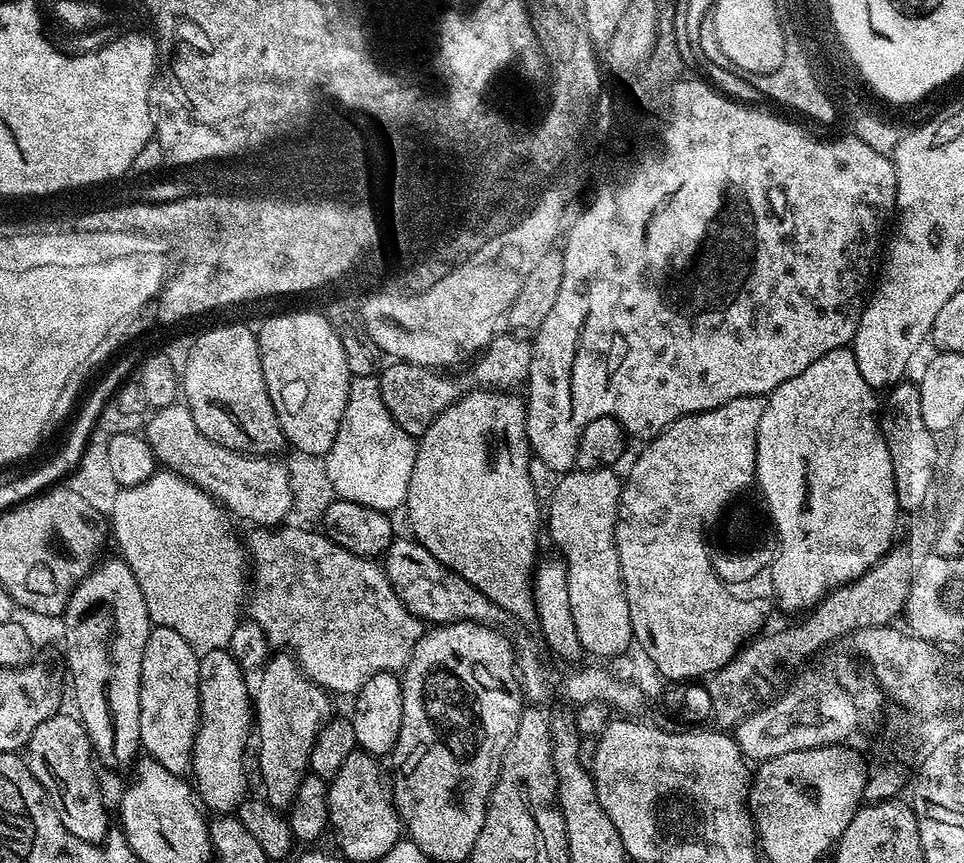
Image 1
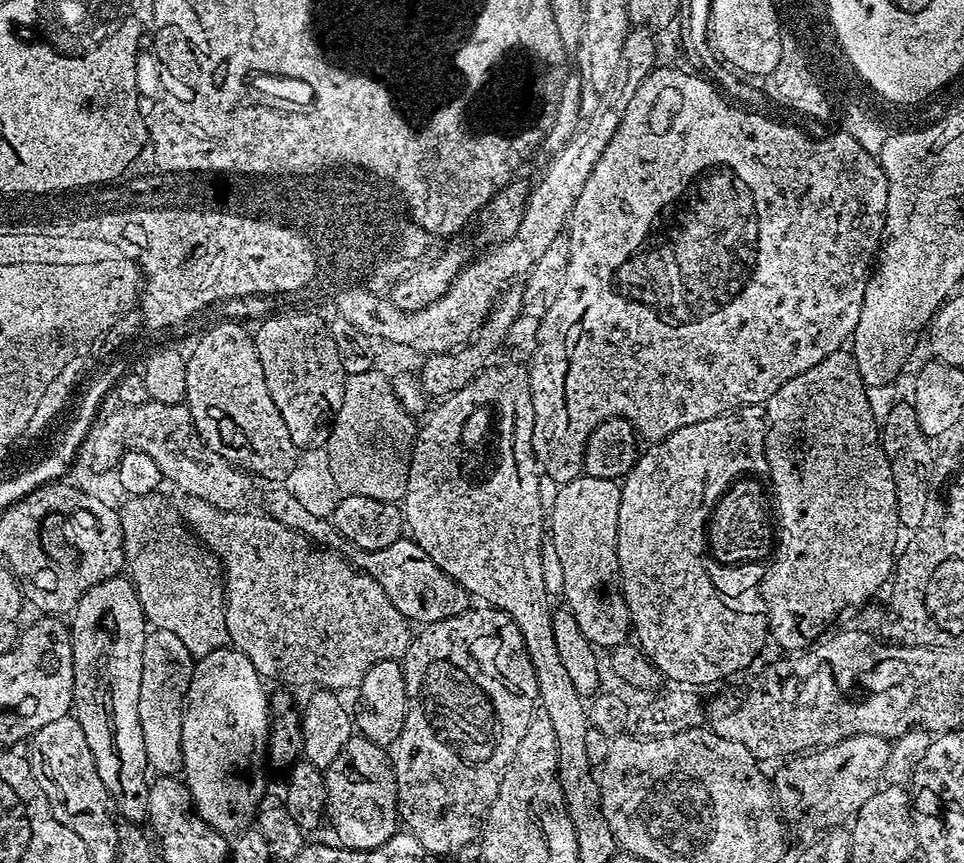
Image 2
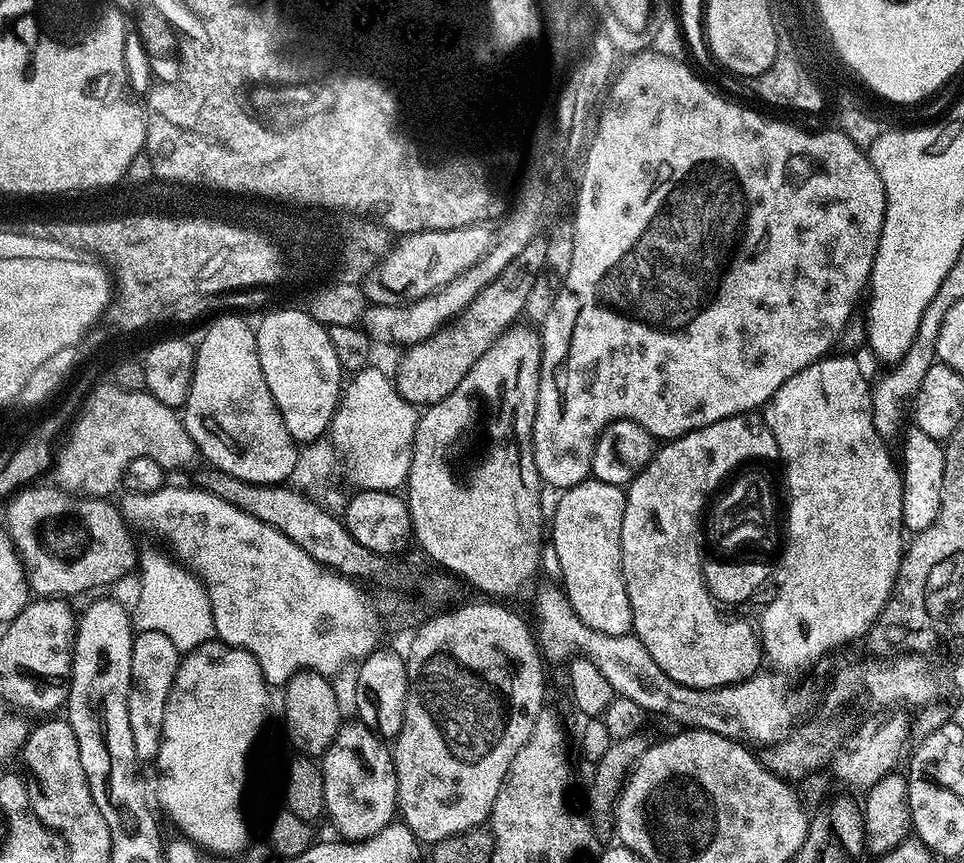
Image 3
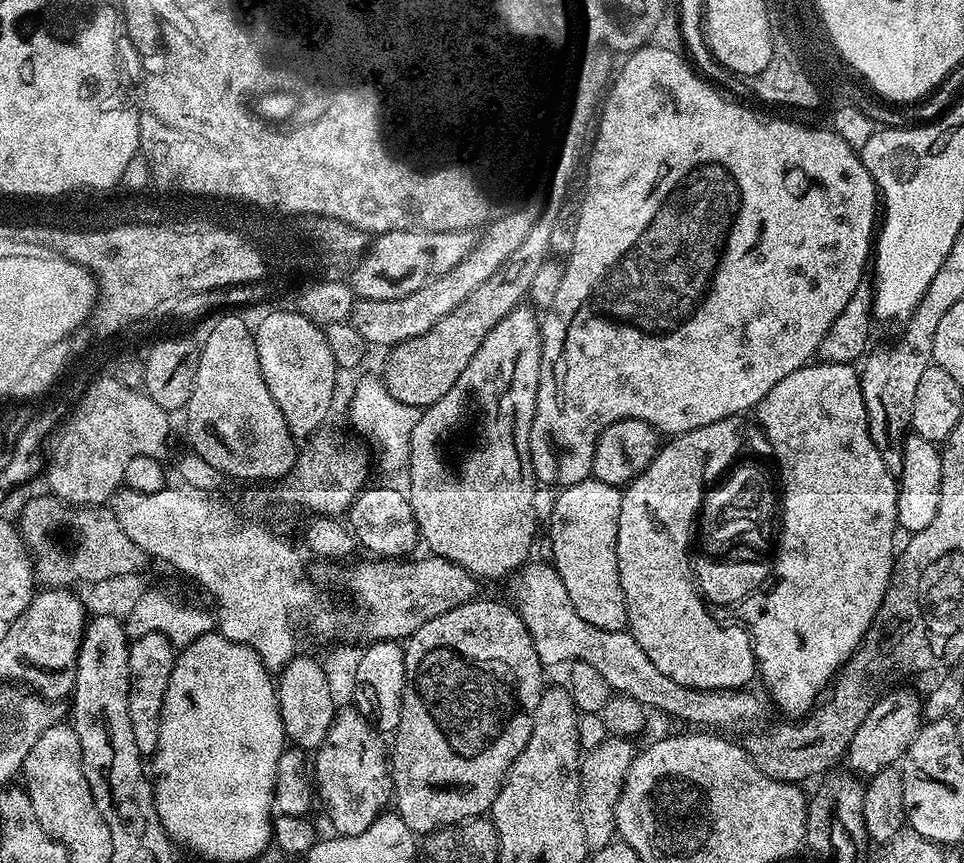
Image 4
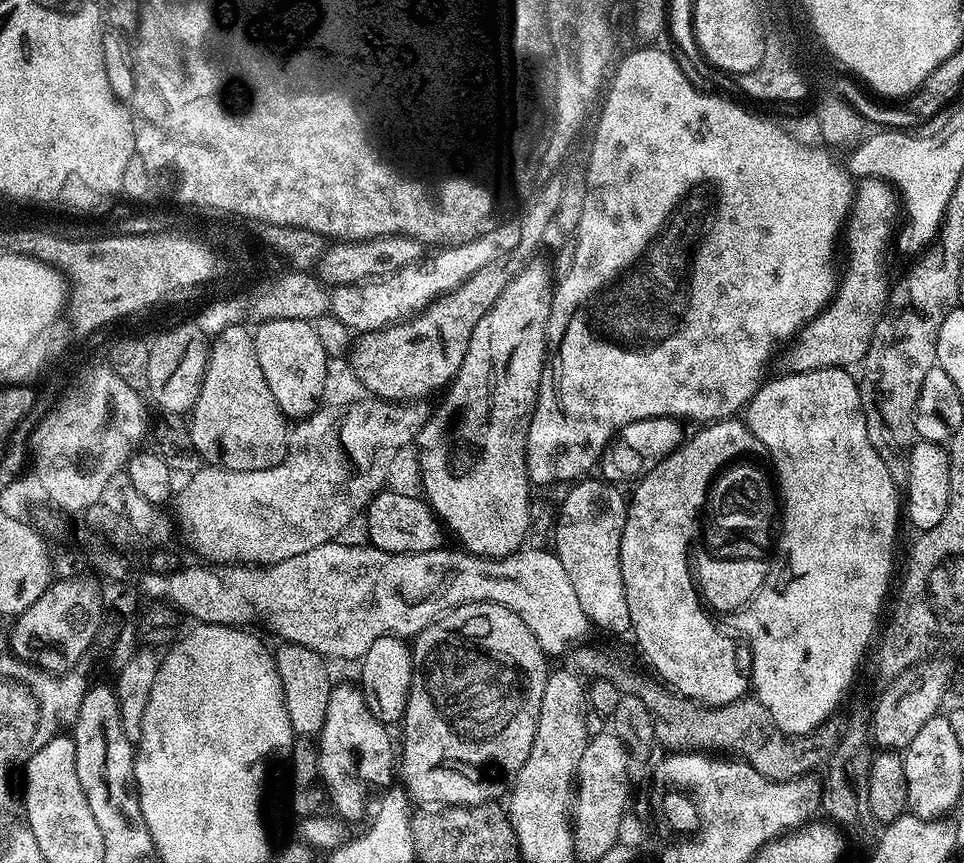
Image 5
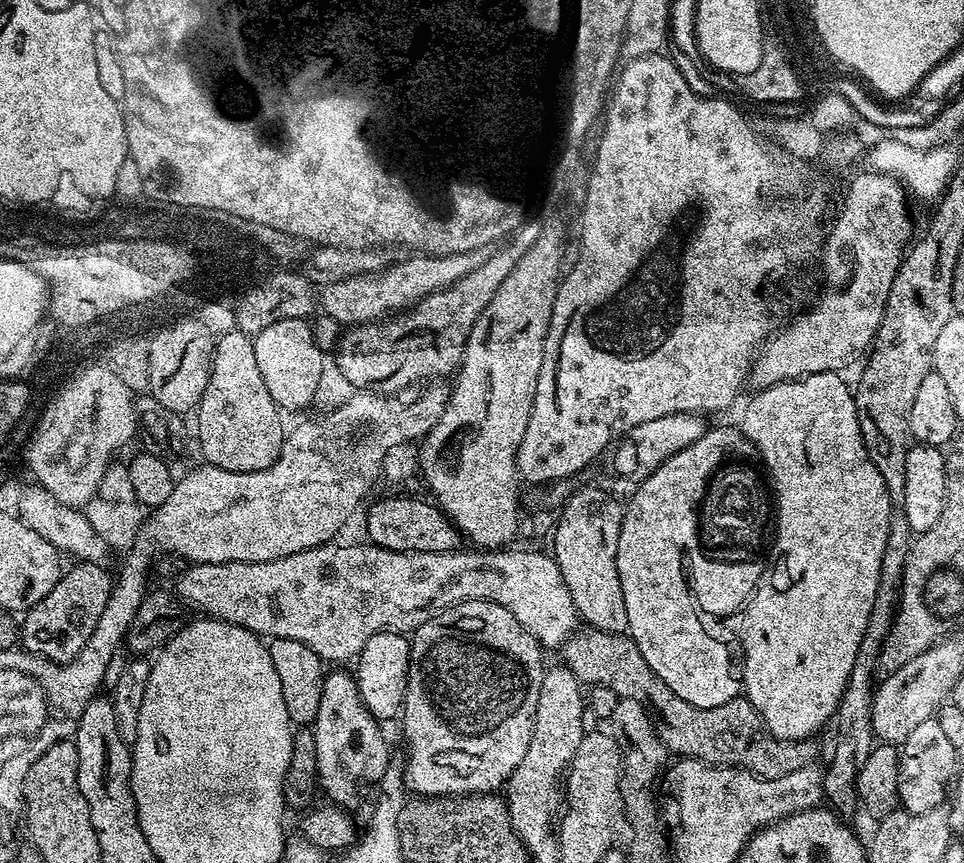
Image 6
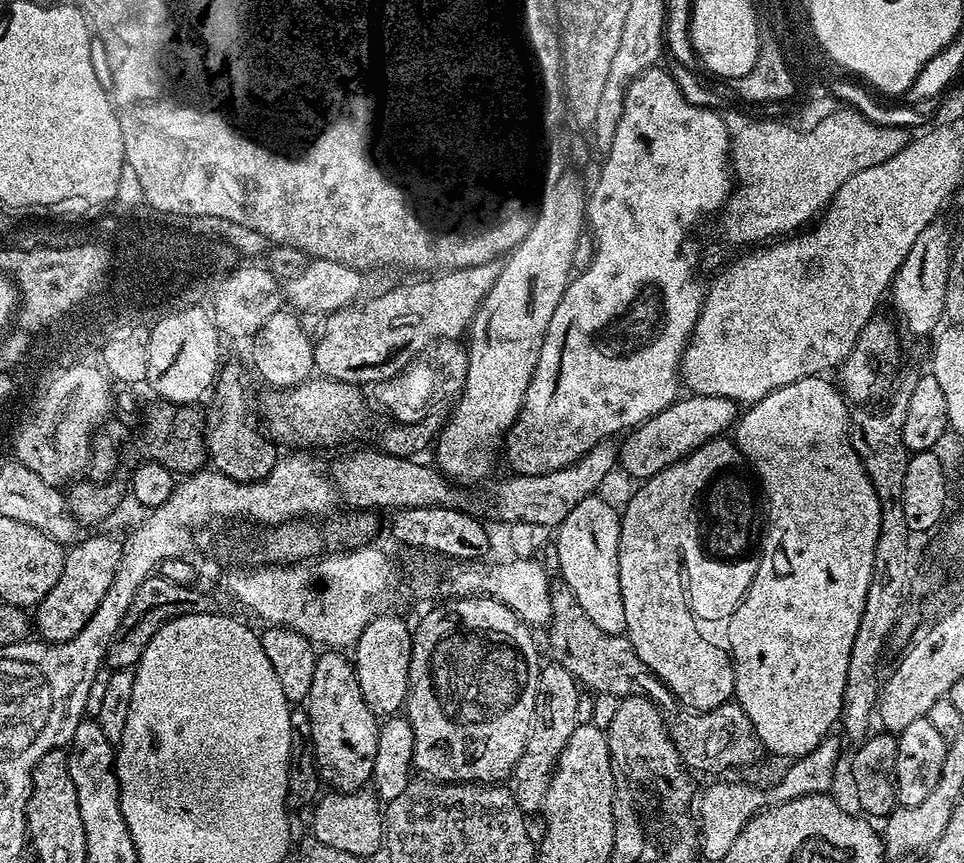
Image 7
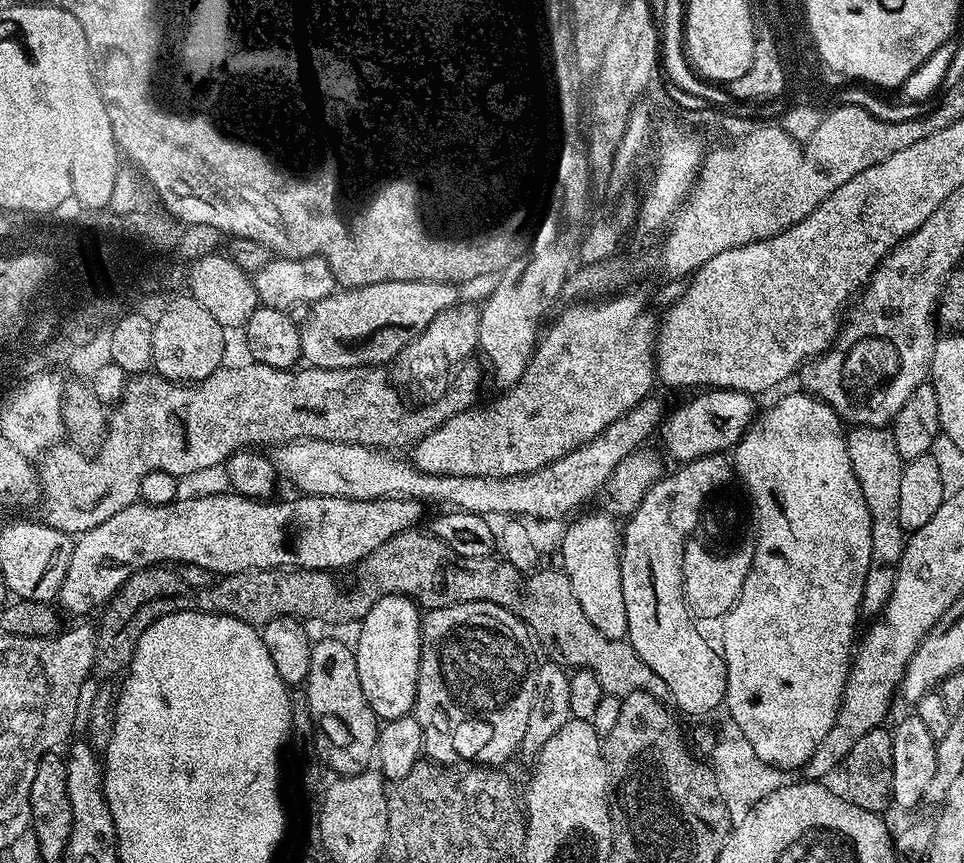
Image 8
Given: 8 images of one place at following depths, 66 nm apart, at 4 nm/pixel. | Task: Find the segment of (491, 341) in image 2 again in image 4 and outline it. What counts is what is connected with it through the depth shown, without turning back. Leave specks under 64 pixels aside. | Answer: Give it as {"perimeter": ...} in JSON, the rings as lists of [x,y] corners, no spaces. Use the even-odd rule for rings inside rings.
{"perimeter":[[[496,276],[496,280],[482,282],[464,302],[450,310],[430,330],[400,342],[388,352],[382,379],[390,394],[394,394],[398,402],[417,410],[438,402],[438,398],[442,398],[442,394],[458,382],[458,374],[470,366],[470,358],[478,354],[478,346],[482,346],[486,334],[490,334],[490,330],[494,330],[494,326],[498,326],[510,310],[521,307],[523,300],[520,284],[516,284],[516,280],[508,280],[508,284],[504,284],[504,280]]]}

